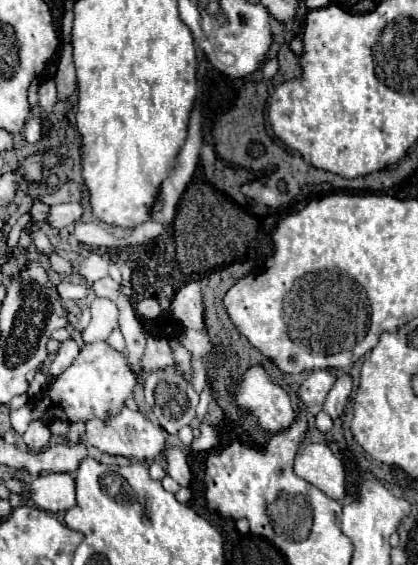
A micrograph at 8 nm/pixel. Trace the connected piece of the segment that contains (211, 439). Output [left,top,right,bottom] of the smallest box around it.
[190,418,219,452]

